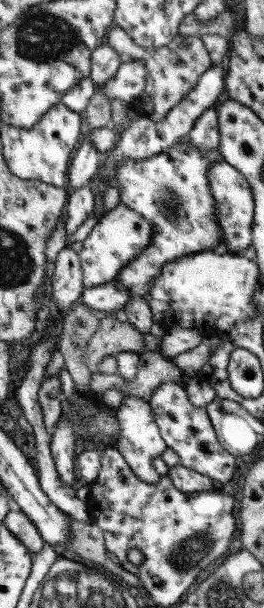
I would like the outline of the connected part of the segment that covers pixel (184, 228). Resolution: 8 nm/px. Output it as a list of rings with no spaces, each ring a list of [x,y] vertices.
[[[185,137],[179,144],[172,145],[166,152],[159,155],[140,160],[129,158],[118,163],[114,180],[118,189],[120,189],[120,202],[140,213],[154,225],[154,236],[150,246],[143,253],[140,253],[140,256],[132,264],[126,265],[115,277],[118,283],[122,283],[122,286],[125,289],[130,289],[131,294],[133,294],[133,301],[127,303],[127,307],[120,312],[127,317],[127,321],[131,322],[137,330],[145,335],[150,333],[155,325],[151,305],[145,301],[145,296],[149,294],[152,281],[162,273],[162,265],[184,255],[201,253],[210,249],[215,252],[224,243],[224,231],[218,221],[216,209],[218,201],[215,199],[210,186],[210,167],[216,161],[223,159],[222,151],[219,148],[202,150],[197,146],[193,147],[188,137]]]

